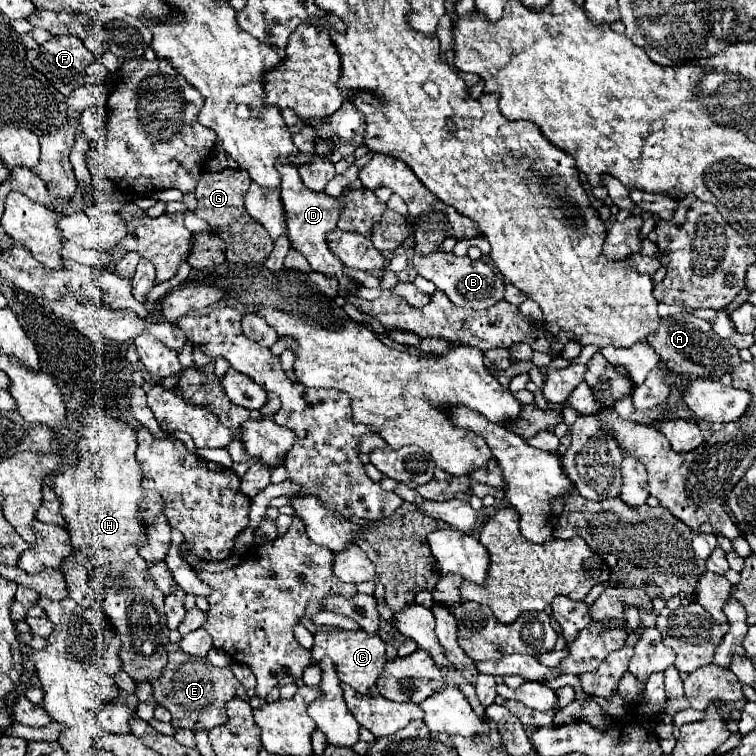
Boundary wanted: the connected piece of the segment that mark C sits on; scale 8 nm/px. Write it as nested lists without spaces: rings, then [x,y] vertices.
[[[324,628],[314,636],[314,646],[312,646],[312,664],[304,668],[304,684],[306,686],[318,686],[322,680],[322,668],[320,668],[320,660],[322,658],[330,658],[336,666],[338,678],[352,686],[360,696],[370,696],[370,688],[378,682],[378,678],[384,672],[384,664],[386,664],[386,644],[382,642],[380,636],[372,636],[364,630],[358,632],[350,632],[350,630],[340,630],[340,628]]]

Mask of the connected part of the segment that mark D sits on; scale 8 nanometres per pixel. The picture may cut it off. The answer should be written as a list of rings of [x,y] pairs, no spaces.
[[[278,164],[278,172],[282,176],[282,186],[280,186],[282,192],[280,192],[280,198],[282,198],[282,204],[286,208],[286,216],[290,216],[290,232],[288,232],[288,236],[290,236],[292,248],[296,248],[298,252],[302,252],[306,256],[306,260],[310,262],[312,270],[324,272],[328,276],[336,276],[340,290],[342,292],[348,292],[350,296],[356,296],[356,292],[360,290],[360,284],[352,276],[348,276],[344,272],[344,264],[330,250],[330,246],[326,242],[328,232],[336,228],[338,218],[340,218],[340,212],[342,212],[342,206],[340,206],[338,198],[328,196],[326,192],[310,192],[304,186],[304,182],[300,180],[298,170],[292,168],[290,164]]]

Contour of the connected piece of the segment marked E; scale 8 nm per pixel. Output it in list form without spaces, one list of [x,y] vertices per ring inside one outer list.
[[[166,644],[168,652],[168,666],[166,672],[158,680],[152,680],[154,696],[160,706],[164,706],[172,714],[172,724],[178,728],[192,728],[192,730],[212,730],[214,726],[222,726],[228,720],[226,702],[236,696],[238,680],[232,670],[216,668],[204,656],[186,654],[178,644]]]

